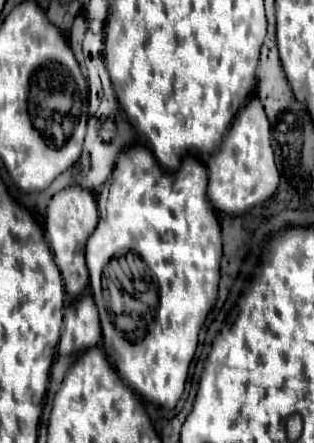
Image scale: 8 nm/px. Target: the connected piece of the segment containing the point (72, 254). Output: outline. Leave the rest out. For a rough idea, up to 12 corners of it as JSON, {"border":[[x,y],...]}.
{"border":[[81,185],[47,207],[45,237],[73,299],[89,283],[97,199]]}

